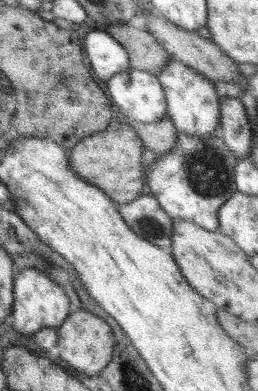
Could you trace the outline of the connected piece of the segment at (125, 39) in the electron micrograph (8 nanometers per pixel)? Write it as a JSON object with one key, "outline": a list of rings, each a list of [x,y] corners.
{"outline":[[[127,22],[108,24],[101,28],[112,35],[128,52],[130,67],[158,76],[172,56],[148,32],[129,26]]]}

